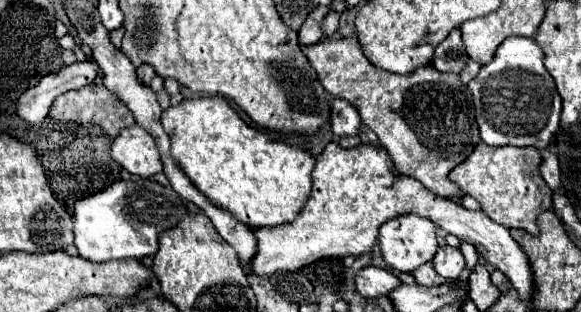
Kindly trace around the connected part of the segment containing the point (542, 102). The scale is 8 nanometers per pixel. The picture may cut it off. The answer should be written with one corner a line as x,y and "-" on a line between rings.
506,38
490,64
484,64
478,76
468,84
474,96
474,114
480,138
490,146
532,146
546,150
558,130
562,100
554,80
544,68
544,52
532,38

